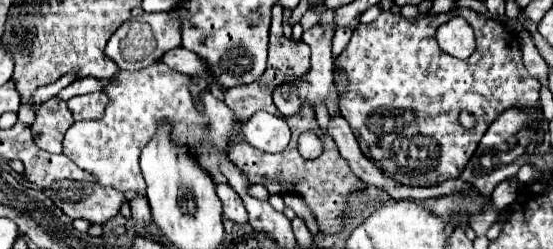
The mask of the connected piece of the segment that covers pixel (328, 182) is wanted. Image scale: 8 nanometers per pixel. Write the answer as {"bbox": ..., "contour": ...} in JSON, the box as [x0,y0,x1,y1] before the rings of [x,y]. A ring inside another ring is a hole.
{"bbox":[229,105,367,233],"contour":[[[301,105],[301,113],[287,117],[285,119],[289,129],[291,129],[291,141],[289,145],[275,155],[269,155],[265,151],[255,151],[255,147],[247,147],[247,143],[235,143],[229,151],[229,159],[247,175],[249,183],[261,183],[269,189],[269,193],[295,193],[301,195],[311,211],[317,215],[317,223],[321,233],[339,233],[345,227],[345,201],[349,193],[355,191],[365,191],[367,185],[351,171],[349,163],[339,155],[339,149],[335,147],[335,141],[321,131],[317,119],[315,119],[315,109]],[[303,131],[315,131],[323,143],[325,151],[319,159],[315,161],[305,161],[299,151],[297,151],[297,137]]]}

